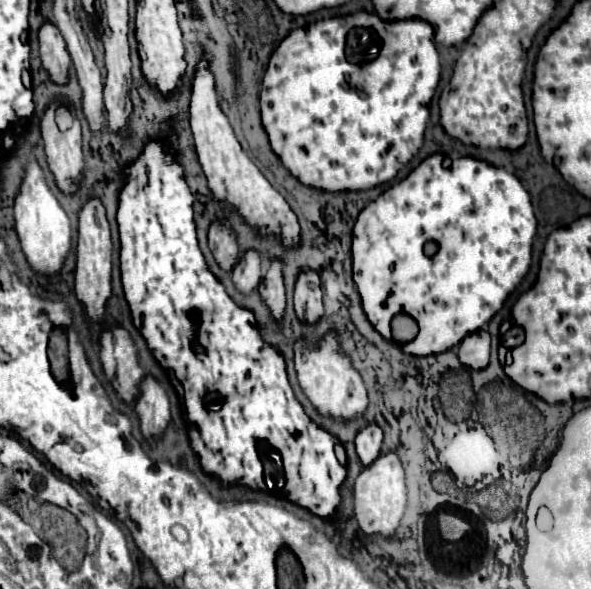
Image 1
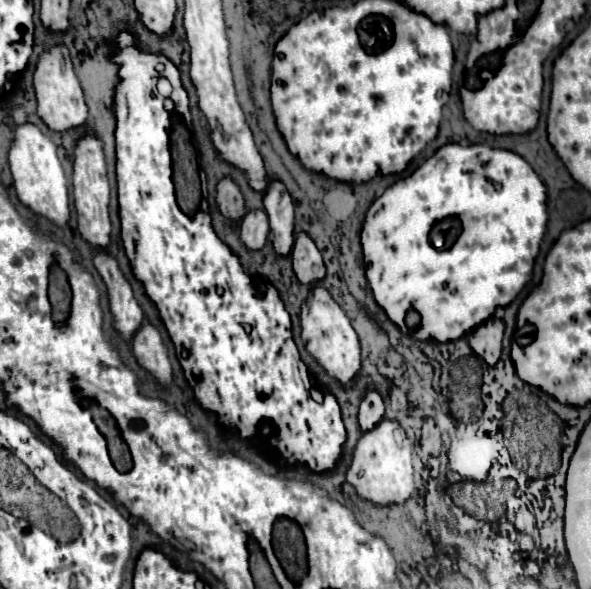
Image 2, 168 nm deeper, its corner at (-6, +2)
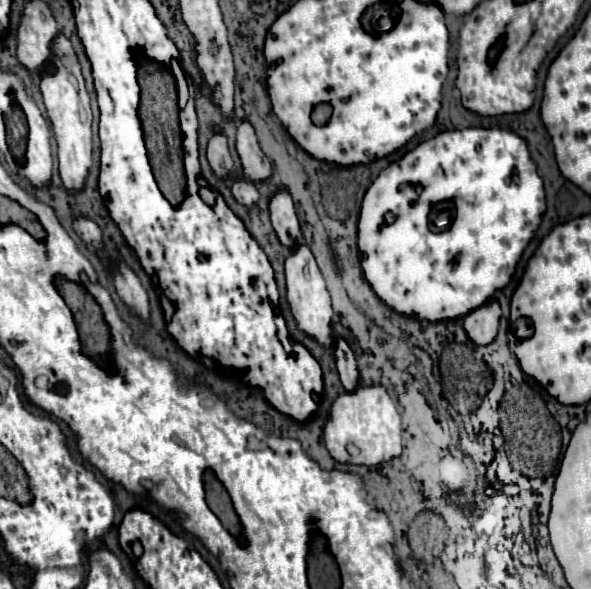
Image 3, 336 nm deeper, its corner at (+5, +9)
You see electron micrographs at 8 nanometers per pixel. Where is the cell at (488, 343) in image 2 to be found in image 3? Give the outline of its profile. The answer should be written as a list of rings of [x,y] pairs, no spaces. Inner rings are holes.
[[[489,301],[479,309],[471,311],[463,323],[469,339],[481,347],[493,343],[499,327],[499,317],[501,317],[501,307],[497,301]]]

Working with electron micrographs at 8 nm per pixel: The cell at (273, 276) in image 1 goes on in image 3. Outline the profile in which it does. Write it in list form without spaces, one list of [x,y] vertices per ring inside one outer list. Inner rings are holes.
[[[243,121],[237,129],[237,153],[241,157],[243,173],[249,177],[249,181],[261,183],[271,177],[271,161],[261,151],[255,131],[247,121]]]

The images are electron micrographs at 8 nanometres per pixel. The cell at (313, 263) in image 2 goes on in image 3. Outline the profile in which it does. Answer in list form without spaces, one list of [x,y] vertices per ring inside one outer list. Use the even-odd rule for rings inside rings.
[[[279,191],[275,193],[275,197],[269,203],[269,211],[271,211],[271,223],[273,229],[281,241],[281,245],[285,245],[287,249],[297,249],[297,245],[303,239],[297,215],[295,215],[295,207],[293,207],[293,199],[289,197],[287,191]]]

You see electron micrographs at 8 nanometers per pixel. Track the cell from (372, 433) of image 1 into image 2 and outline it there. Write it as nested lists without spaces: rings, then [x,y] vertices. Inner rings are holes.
[[[368,390],[360,402],[360,430],[374,428],[384,418],[384,404],[378,390]]]

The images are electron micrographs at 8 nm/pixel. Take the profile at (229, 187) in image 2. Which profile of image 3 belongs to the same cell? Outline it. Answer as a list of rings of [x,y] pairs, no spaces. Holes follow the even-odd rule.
[[[213,135],[209,139],[209,147],[207,147],[207,161],[213,169],[215,175],[219,175],[221,179],[229,177],[229,171],[233,167],[229,149],[227,149],[227,139],[225,135]]]

